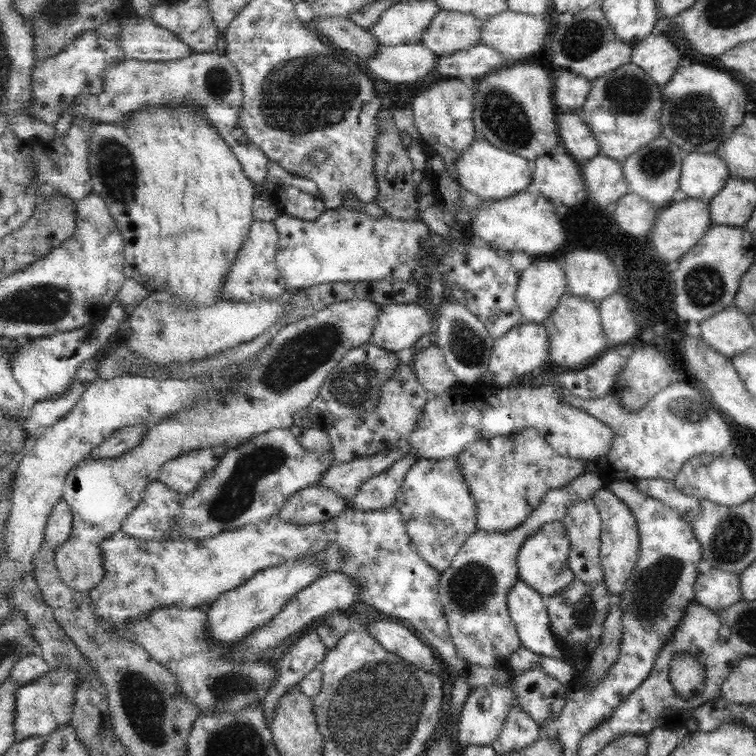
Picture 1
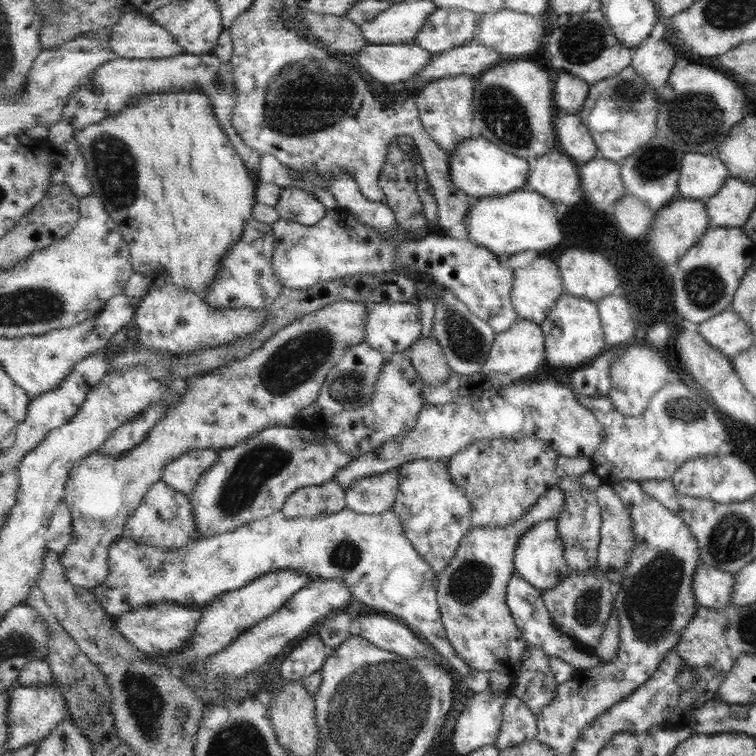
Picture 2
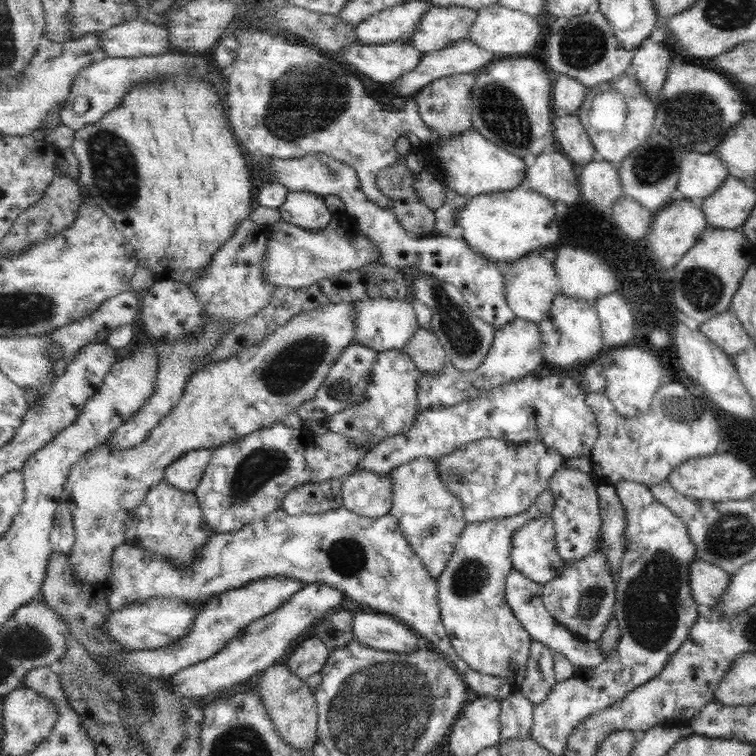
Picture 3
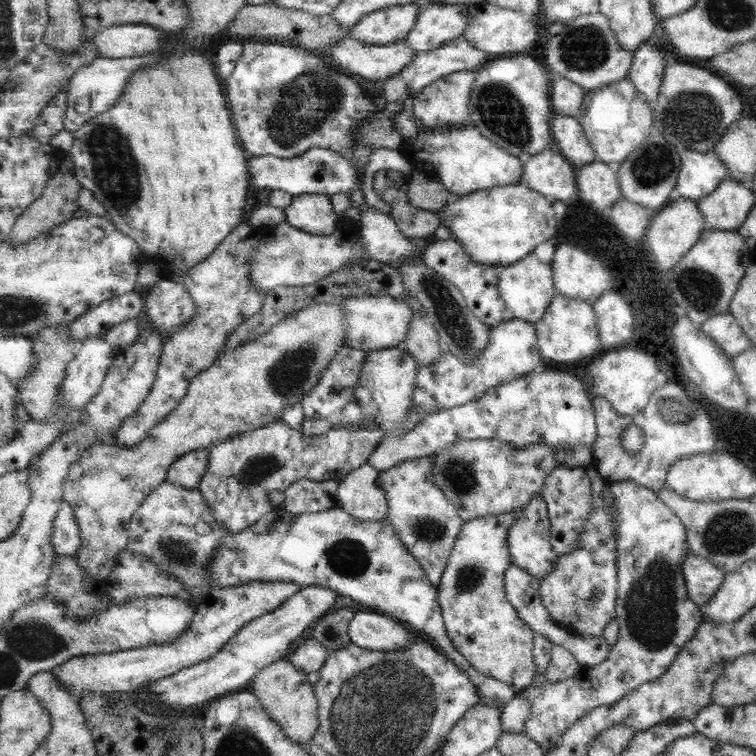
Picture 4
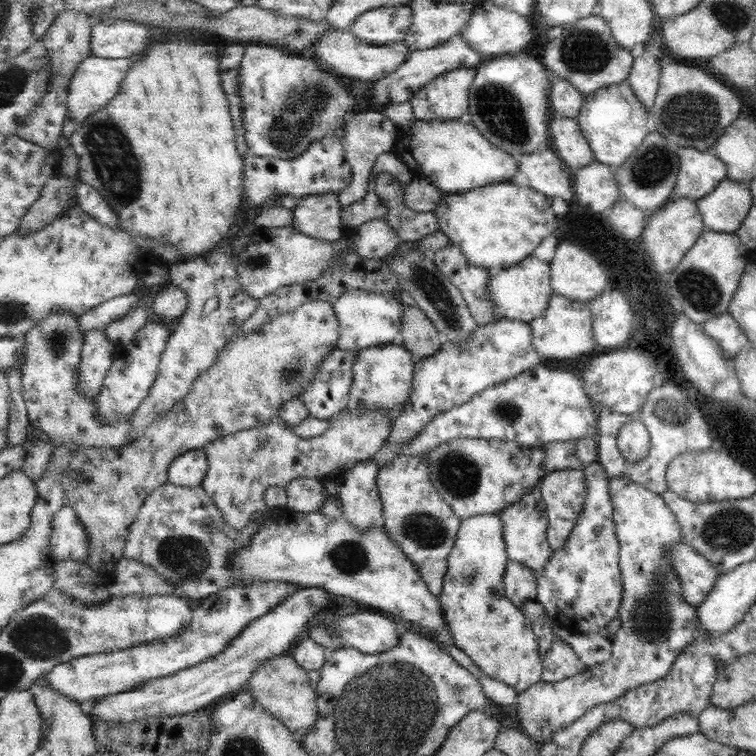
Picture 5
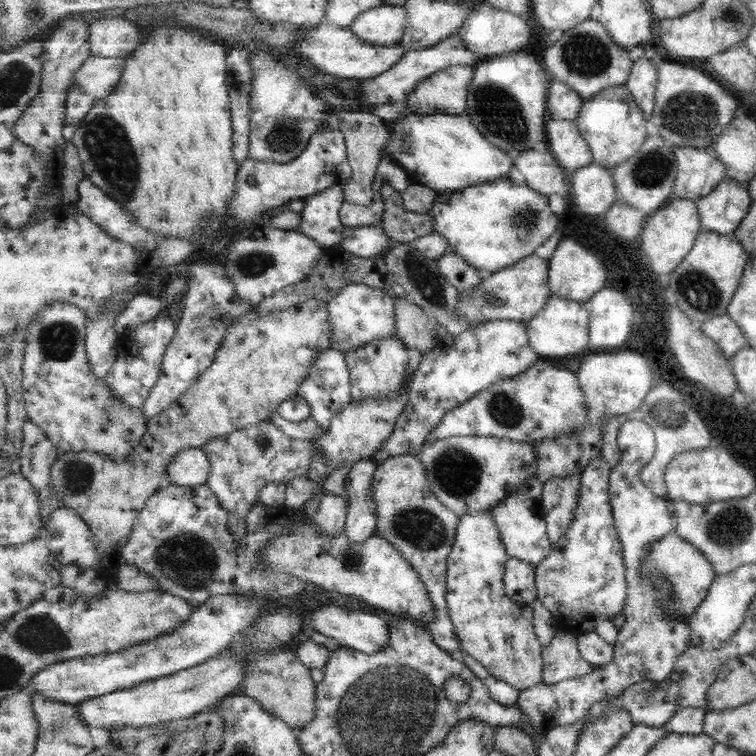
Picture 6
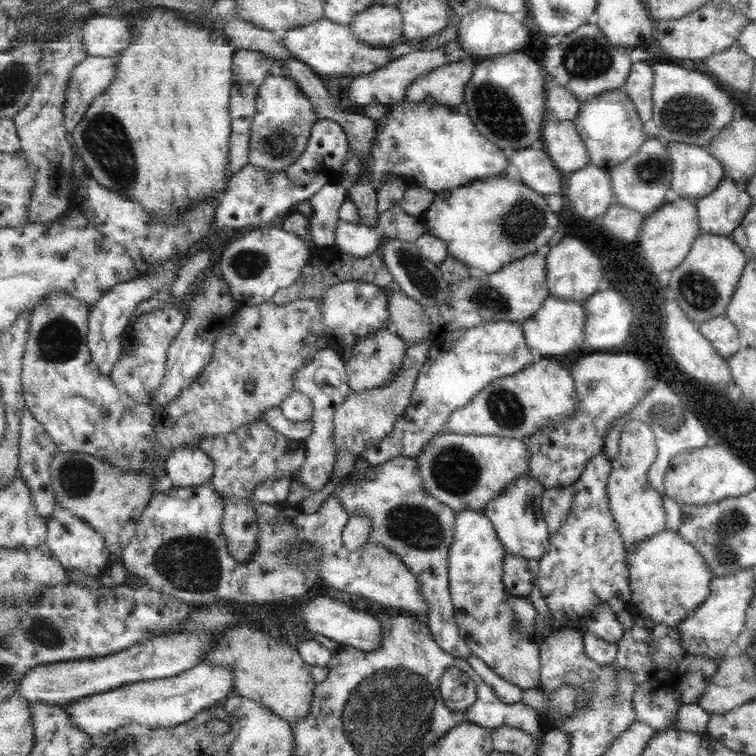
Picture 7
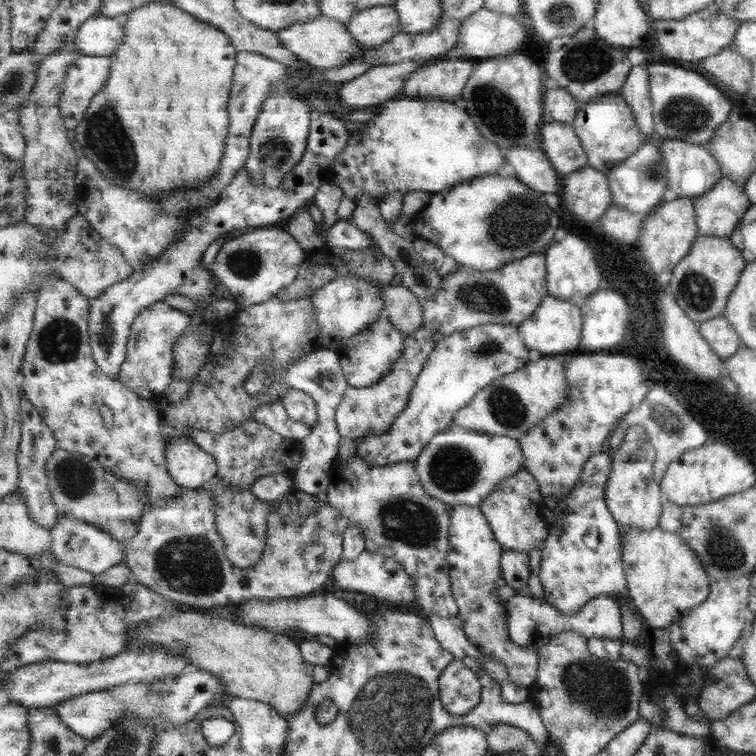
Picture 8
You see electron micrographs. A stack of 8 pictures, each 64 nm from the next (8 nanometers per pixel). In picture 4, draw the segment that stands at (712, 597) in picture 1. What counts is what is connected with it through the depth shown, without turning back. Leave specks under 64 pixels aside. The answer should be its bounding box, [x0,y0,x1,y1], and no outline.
[680,552,724,608]

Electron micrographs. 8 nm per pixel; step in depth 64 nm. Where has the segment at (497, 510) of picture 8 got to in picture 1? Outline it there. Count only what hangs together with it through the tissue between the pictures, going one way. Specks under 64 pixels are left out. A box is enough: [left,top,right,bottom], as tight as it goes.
[517,521,576,598]

